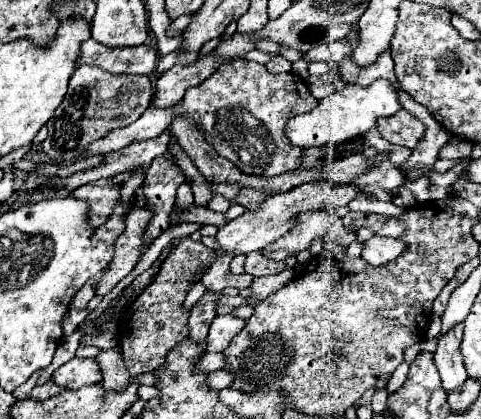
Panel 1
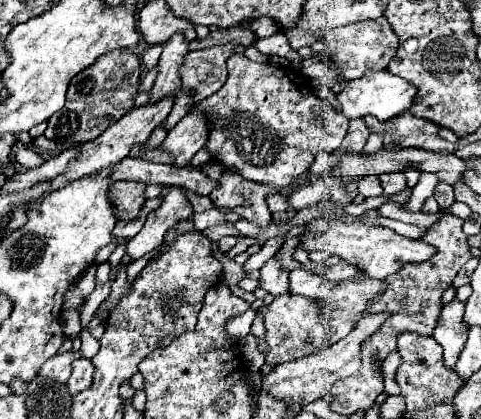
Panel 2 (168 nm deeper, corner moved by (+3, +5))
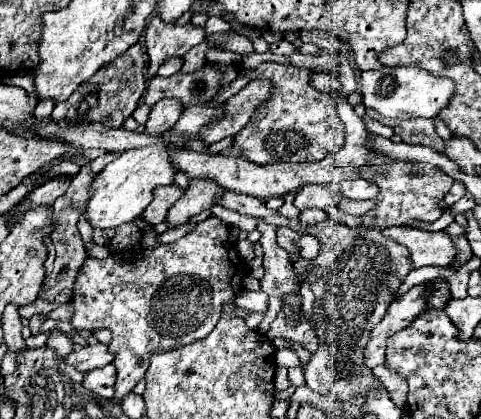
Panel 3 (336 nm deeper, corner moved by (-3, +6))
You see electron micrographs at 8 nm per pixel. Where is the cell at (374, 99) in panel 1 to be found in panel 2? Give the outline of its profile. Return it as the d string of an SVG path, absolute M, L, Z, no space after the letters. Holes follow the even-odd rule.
M370 71L362 79L348 81L346 87L336 95L340 103L340 109L336 113L346 117L348 121L364 119L366 115L374 115L378 121L388 121L398 113L408 111L414 95L416 95L416 87L410 85L406 79L392 75L390 71Z

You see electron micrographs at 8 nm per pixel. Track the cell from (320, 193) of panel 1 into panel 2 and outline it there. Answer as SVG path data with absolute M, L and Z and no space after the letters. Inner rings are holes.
M284 193L270 195L270 197L268 197L268 209L270 209L270 213L272 213L272 215L274 215L274 213L280 213L280 211L288 211L288 209L296 211L294 207L290 207L288 195L284 195Z

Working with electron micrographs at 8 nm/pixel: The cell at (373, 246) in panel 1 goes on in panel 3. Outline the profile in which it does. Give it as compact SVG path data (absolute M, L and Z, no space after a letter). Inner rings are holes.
M386 228L388 238L404 244L412 254L412 266L450 266L456 258L456 246L446 232L426 232L418 228Z

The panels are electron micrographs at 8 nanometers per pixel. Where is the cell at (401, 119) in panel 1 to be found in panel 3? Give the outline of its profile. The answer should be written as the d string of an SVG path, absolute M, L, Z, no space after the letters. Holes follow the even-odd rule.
M412 118L412 120L396 120L392 122L392 130L402 136L406 144L424 144L438 152L444 152L444 140L436 134L434 120L428 118Z

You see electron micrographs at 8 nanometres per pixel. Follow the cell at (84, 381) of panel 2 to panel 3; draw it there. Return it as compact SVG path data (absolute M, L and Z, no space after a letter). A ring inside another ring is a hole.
M114 364L90 370L86 372L86 378L84 378L84 386L106 400L114 400L114 384L116 384Z

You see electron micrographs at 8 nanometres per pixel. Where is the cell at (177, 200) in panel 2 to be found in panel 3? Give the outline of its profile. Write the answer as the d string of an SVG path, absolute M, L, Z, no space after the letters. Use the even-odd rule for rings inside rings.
M192 178L190 186L186 188L186 194L170 208L166 220L172 226L186 224L190 216L200 214L202 210L208 210L214 204L218 204L222 192L224 188L210 178Z

